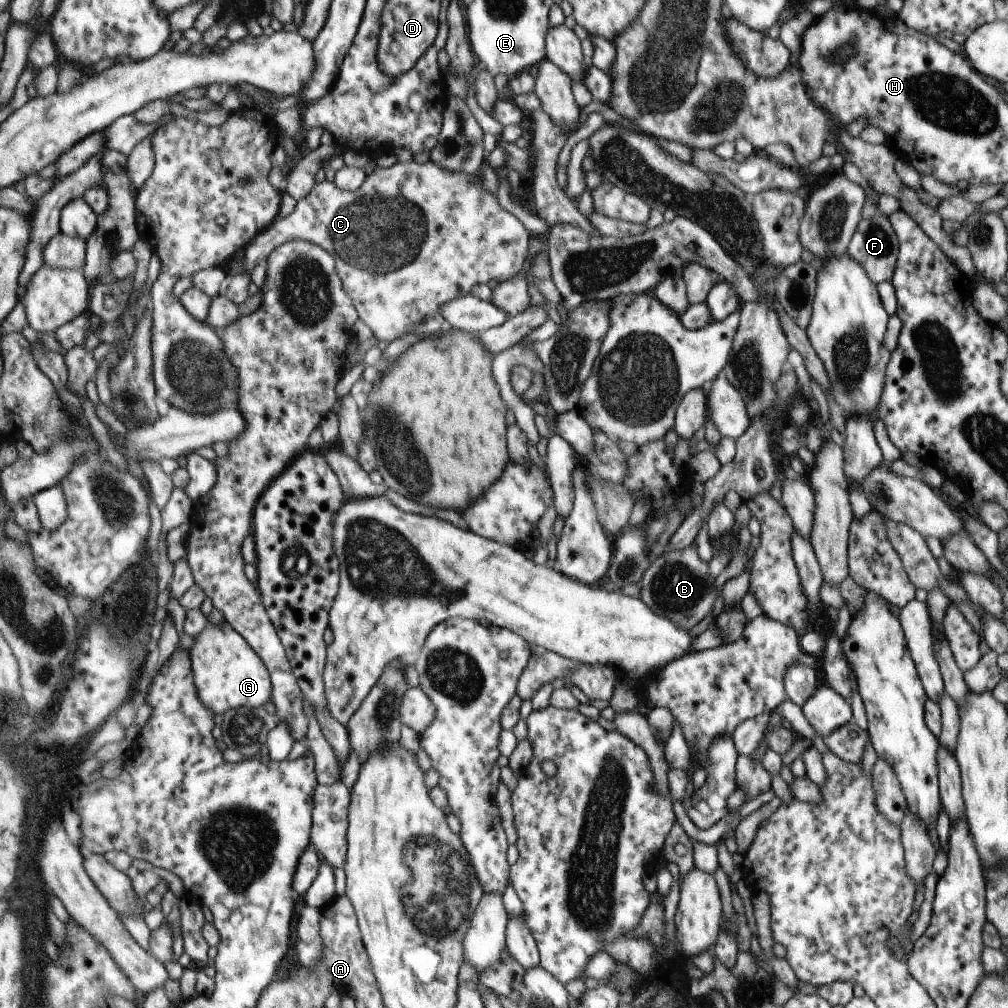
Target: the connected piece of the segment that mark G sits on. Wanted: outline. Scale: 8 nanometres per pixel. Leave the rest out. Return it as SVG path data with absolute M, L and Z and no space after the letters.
M208 624L207 628L194 638L190 655L199 698L215 714L223 716L229 710L242 708L257 710L264 708L266 702L273 703L274 683L270 668L247 639L231 624Z

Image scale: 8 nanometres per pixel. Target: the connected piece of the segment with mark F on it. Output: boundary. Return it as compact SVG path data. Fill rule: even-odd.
M875 213L867 220L859 219L847 246L847 256L855 260L867 274L867 278L878 284L891 281L898 254L897 238L886 216Z

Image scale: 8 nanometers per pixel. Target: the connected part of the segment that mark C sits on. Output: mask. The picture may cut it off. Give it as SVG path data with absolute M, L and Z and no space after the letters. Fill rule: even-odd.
M411 160L404 164L402 162L395 163L390 168L376 168L371 174L367 175L365 184L363 184L357 192L341 190L341 188L338 188L333 181L327 182L327 180L324 180L323 182L316 184L315 188L313 188L313 191L307 196L307 198L303 198L298 202L297 207L292 214L289 214L287 218L278 218L274 225L263 230L263 233L260 233L258 237L255 238L255 241L251 242L250 246L247 246L247 250L244 251L243 255L243 272L232 278L225 295L231 300L231 302L235 302L235 304L243 304L243 302L249 298L249 282L252 282L251 272L255 270L255 266L257 266L259 262L263 262L263 260L268 261L271 254L274 253L279 246L286 244L288 241L307 240L308 242L313 242L315 245L321 246L324 250L329 251L330 254L334 256L336 267L338 268L341 281L343 282L344 290L353 300L354 306L358 308L360 320L371 329L377 340L384 341L388 344L393 340L411 334L411 330L413 330L415 326L419 326L427 316L439 314L447 302L453 302L454 300L457 300L457 298L467 296L467 294L472 293L473 288L479 286L479 284L487 284L488 282L491 282L491 280L498 283L509 281L521 272L523 266L525 266L525 258L529 248L529 232L527 232L525 224L523 224L517 216L513 216L511 212L507 212L507 210L504 210L499 206L495 194L496 192L489 192L483 187L482 177L483 176L477 178L476 174L451 172L451 170L445 170L445 168L437 166L437 164L431 160L425 164L417 164L417 162Z

